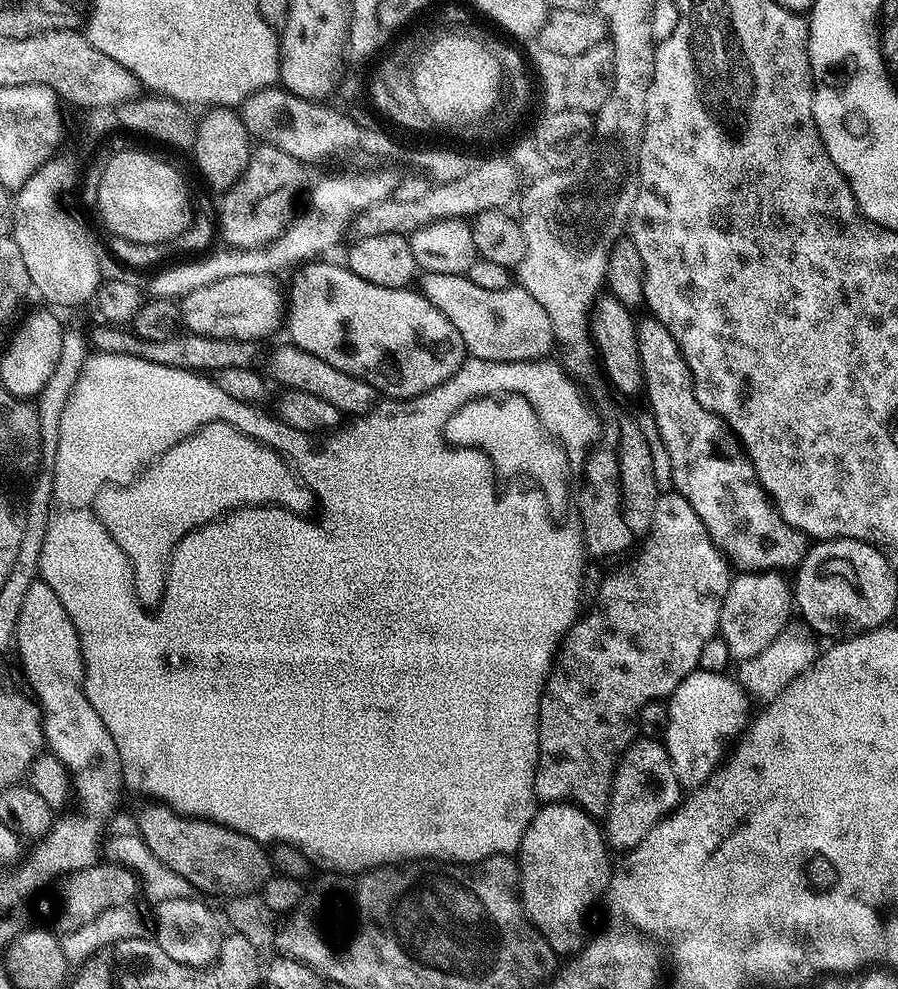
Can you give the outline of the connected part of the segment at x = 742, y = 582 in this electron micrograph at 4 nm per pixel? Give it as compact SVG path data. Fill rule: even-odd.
M779 571L741 572L731 577L728 592L720 606L722 640L737 656L737 661L751 660L785 631L790 608L790 584Z

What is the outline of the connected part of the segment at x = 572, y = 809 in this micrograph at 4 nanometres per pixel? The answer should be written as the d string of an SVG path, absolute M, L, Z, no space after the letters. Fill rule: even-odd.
M548 802L537 807L530 826L526 826L526 834L518 849L518 867L520 870L520 901L524 903L524 915L532 921L532 925L547 938L557 954L575 954L584 947L584 915L592 908L592 903L599 901L604 895L608 881L614 871L614 863L608 857L610 845L605 833L596 825L597 817L584 811L579 804L571 802Z

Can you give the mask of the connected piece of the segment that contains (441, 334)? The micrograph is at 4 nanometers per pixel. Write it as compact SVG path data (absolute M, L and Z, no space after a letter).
M324 262L305 263L295 273L292 292L290 288L290 307L286 312L287 339L296 347L323 358L325 363L334 364L344 372L364 377L388 398L407 398L428 392L446 382L446 378L462 367L466 359L462 334L458 334L454 322L450 322L439 305L429 300L423 291L411 292L413 289L408 286L387 288L354 274L343 263L320 263Z

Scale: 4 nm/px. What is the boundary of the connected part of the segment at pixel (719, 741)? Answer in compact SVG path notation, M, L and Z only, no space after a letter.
M704 671L692 672L682 682L678 682L678 686L672 691L671 696L667 697L668 723L662 729L662 740L668 753L672 755L672 765L676 767L676 775L683 778L683 787L688 790L695 789L713 779L714 773L721 767L730 745L750 723L750 711L748 712L750 697L739 679L735 675L727 676L724 672Z

